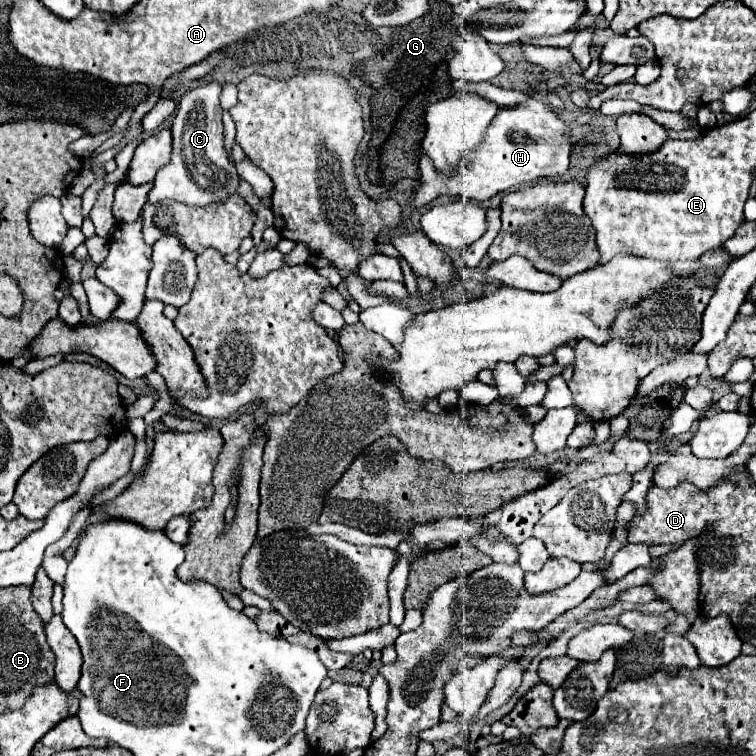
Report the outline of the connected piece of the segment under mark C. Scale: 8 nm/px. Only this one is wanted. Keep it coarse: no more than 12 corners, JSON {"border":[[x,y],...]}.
{"border":[[220,84],[182,96],[146,204],[236,192]]}

